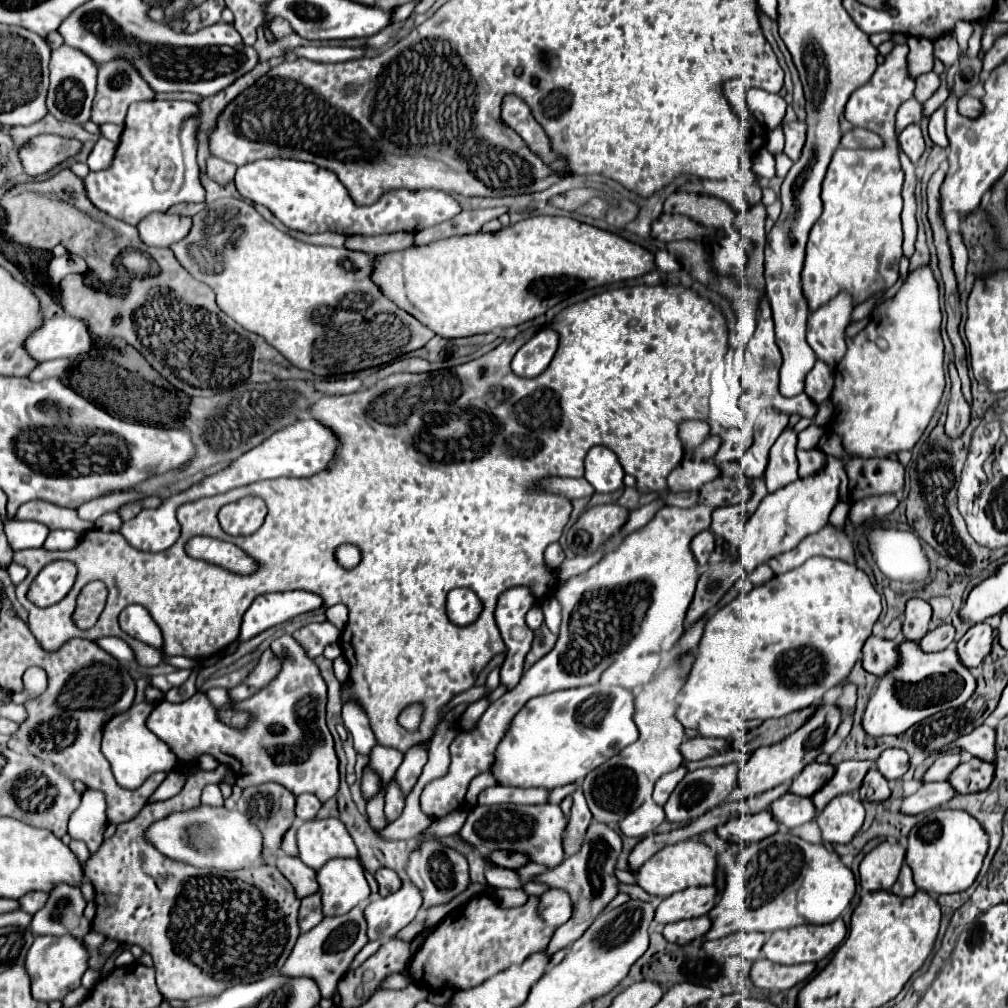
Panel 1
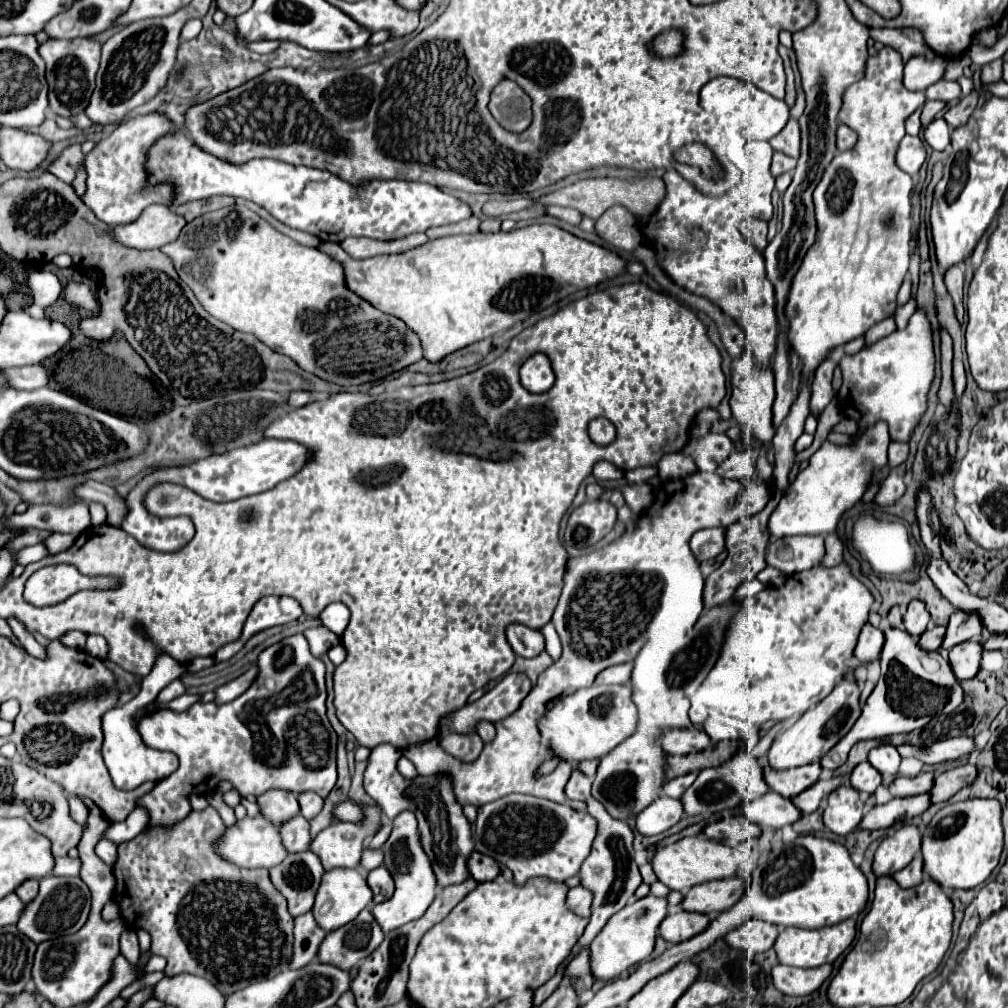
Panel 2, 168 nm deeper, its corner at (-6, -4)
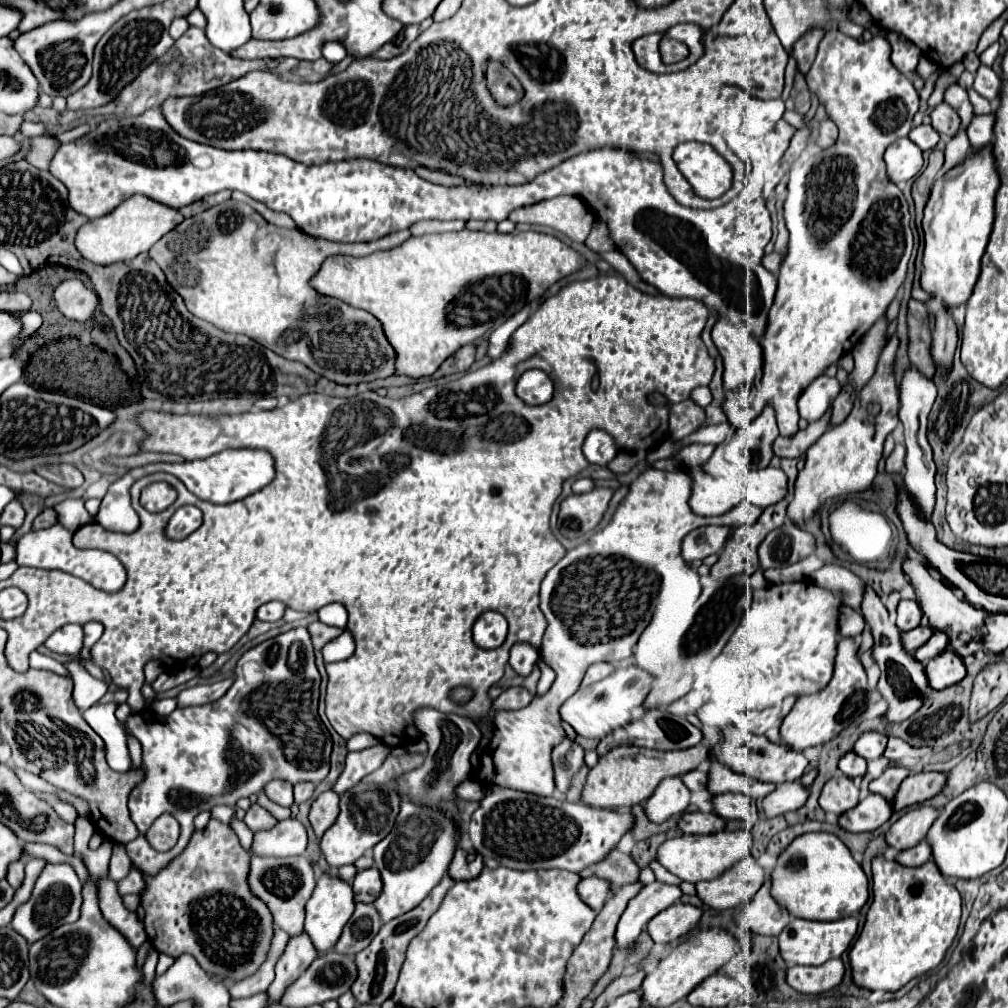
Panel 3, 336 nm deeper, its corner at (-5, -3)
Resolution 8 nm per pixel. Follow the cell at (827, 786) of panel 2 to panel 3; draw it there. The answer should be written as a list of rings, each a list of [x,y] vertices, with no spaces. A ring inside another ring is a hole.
[[[783,783],[765,799],[759,799],[759,809],[765,817],[777,817],[801,809],[807,803],[807,797],[809,789],[803,783]]]

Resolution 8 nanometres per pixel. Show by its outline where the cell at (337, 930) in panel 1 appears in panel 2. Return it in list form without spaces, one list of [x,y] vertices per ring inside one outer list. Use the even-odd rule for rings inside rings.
[[[364,908],[350,924],[330,932],[320,950],[318,960],[324,964],[334,964],[342,970],[350,970],[370,952],[374,952],[384,940],[384,932],[374,920],[372,912]]]

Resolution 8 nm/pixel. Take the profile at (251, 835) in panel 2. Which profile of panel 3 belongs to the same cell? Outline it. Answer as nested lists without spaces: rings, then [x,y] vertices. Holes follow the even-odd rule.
[[[297,819],[279,821],[275,827],[253,835],[251,853],[257,857],[291,857],[303,855],[307,847],[307,831]]]

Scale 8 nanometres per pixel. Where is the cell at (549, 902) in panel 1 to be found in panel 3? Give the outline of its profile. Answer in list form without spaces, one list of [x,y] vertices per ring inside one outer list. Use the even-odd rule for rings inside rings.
[[[595,877],[581,879],[577,885],[577,893],[583,903],[593,907],[593,911],[601,911],[601,907],[605,905],[605,901],[609,897],[607,883],[603,883],[603,879],[595,879]]]

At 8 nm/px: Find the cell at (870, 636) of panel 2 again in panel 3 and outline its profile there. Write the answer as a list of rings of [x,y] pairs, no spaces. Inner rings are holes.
[[[843,605],[841,613],[839,613],[839,629],[841,629],[841,637],[861,639],[863,629],[865,629],[865,619],[857,611],[853,611],[851,607]]]

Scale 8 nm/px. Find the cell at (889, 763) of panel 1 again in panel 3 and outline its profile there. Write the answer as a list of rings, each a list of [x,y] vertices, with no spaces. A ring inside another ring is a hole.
[[[863,733],[853,751],[857,755],[861,755],[863,759],[879,759],[883,757],[885,753],[885,747],[887,747],[887,735],[879,735],[879,733]]]

